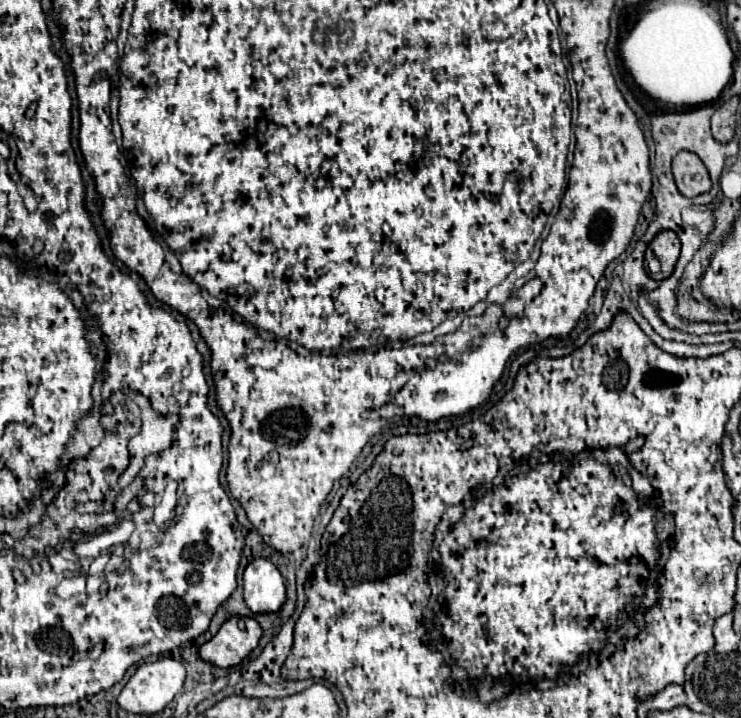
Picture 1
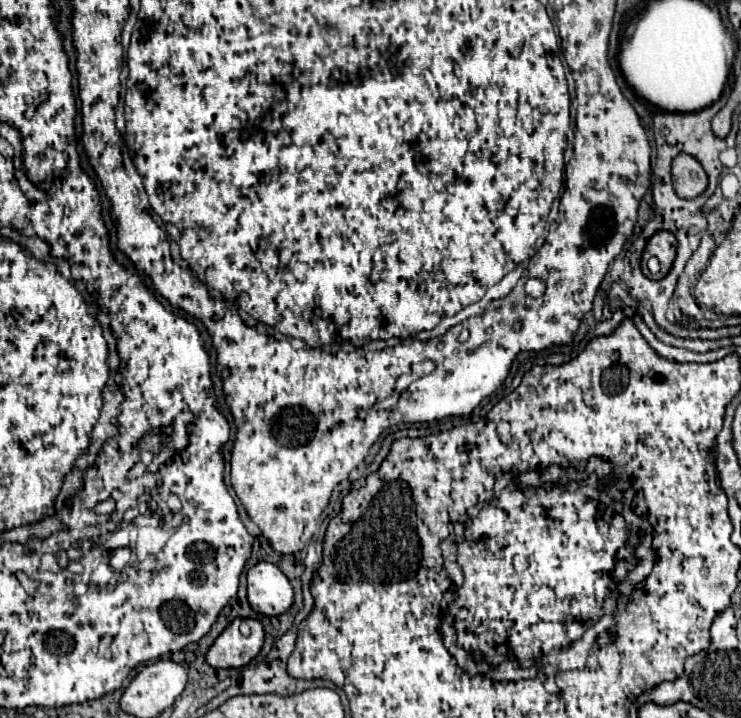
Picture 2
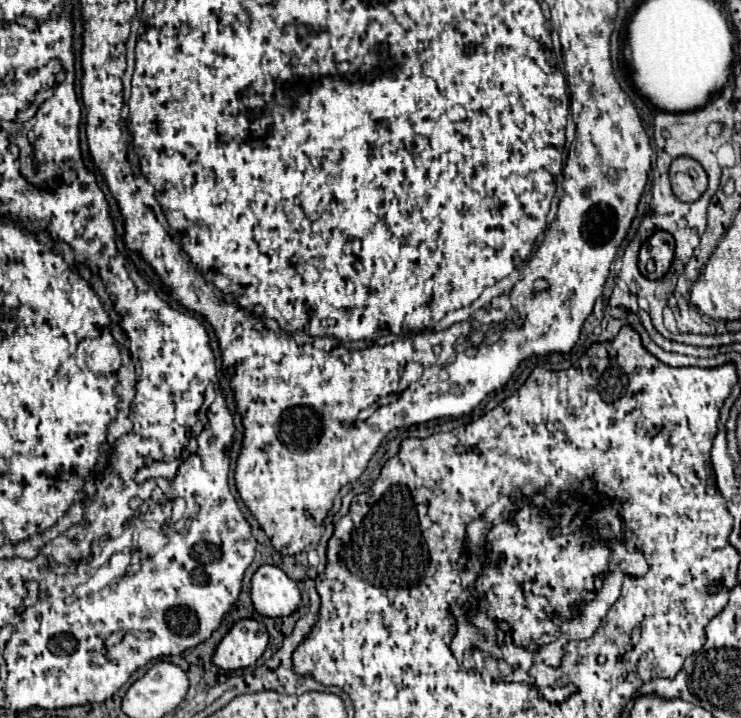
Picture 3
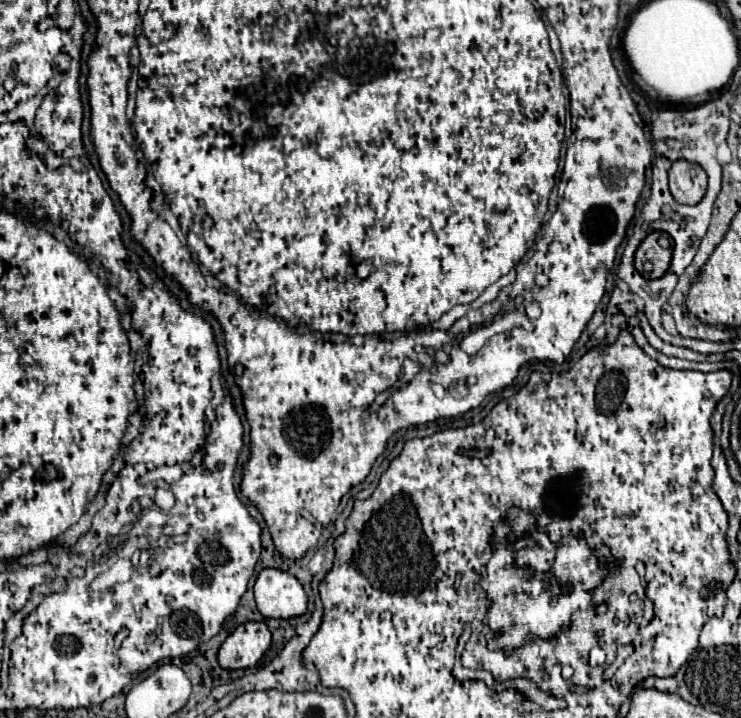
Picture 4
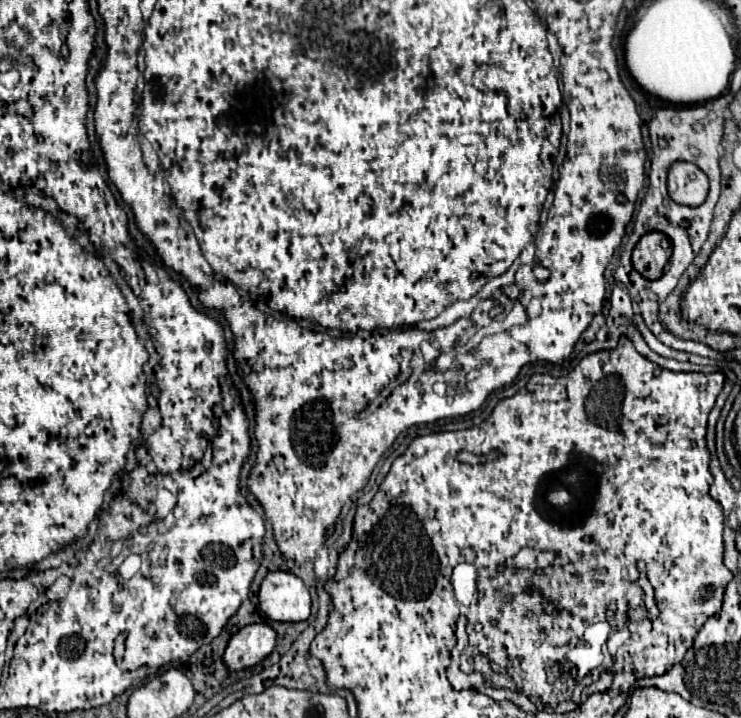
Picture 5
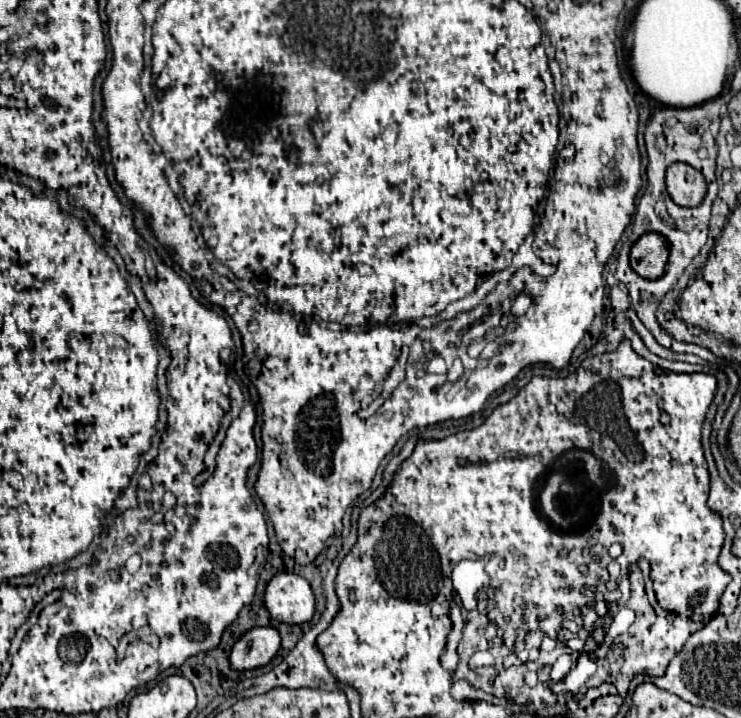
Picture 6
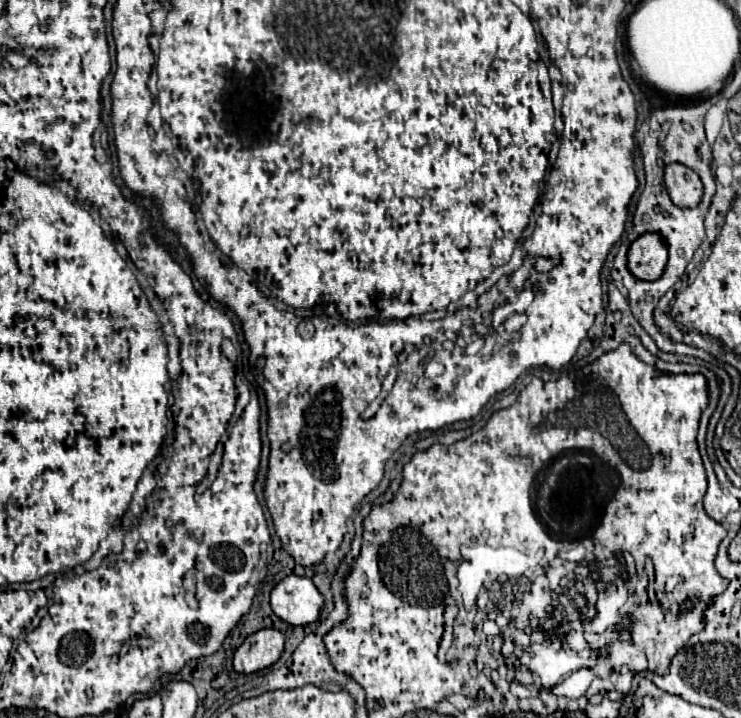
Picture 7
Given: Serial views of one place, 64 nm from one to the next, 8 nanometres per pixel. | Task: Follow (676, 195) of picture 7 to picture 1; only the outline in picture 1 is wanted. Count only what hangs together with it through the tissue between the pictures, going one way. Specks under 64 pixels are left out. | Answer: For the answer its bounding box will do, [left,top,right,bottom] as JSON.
[672,150,712,198]

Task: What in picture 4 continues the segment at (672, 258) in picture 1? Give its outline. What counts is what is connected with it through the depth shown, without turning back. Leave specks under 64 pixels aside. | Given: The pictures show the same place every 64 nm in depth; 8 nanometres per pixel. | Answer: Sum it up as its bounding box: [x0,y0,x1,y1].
[636,232,672,278]

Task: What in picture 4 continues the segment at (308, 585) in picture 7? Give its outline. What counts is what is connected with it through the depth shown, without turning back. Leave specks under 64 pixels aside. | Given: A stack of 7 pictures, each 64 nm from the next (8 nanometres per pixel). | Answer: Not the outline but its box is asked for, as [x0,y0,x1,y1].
[254,568,308,618]

